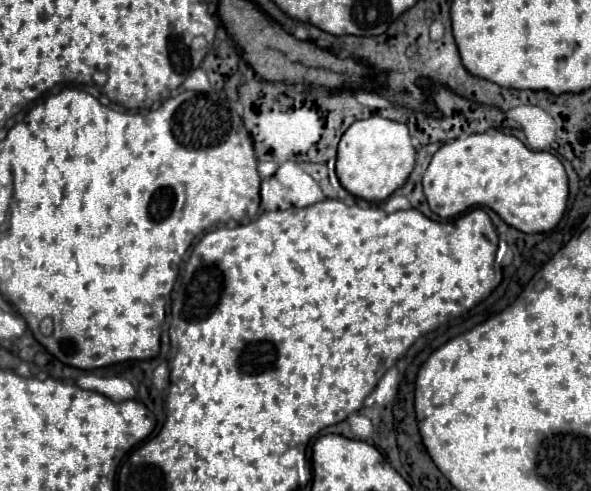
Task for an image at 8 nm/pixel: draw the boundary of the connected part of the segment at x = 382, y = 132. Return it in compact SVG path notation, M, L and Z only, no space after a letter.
M370 116L366 120L356 120L344 132L337 149L336 174L350 194L370 202L382 202L408 180L414 168L414 154L416 150L406 124Z

